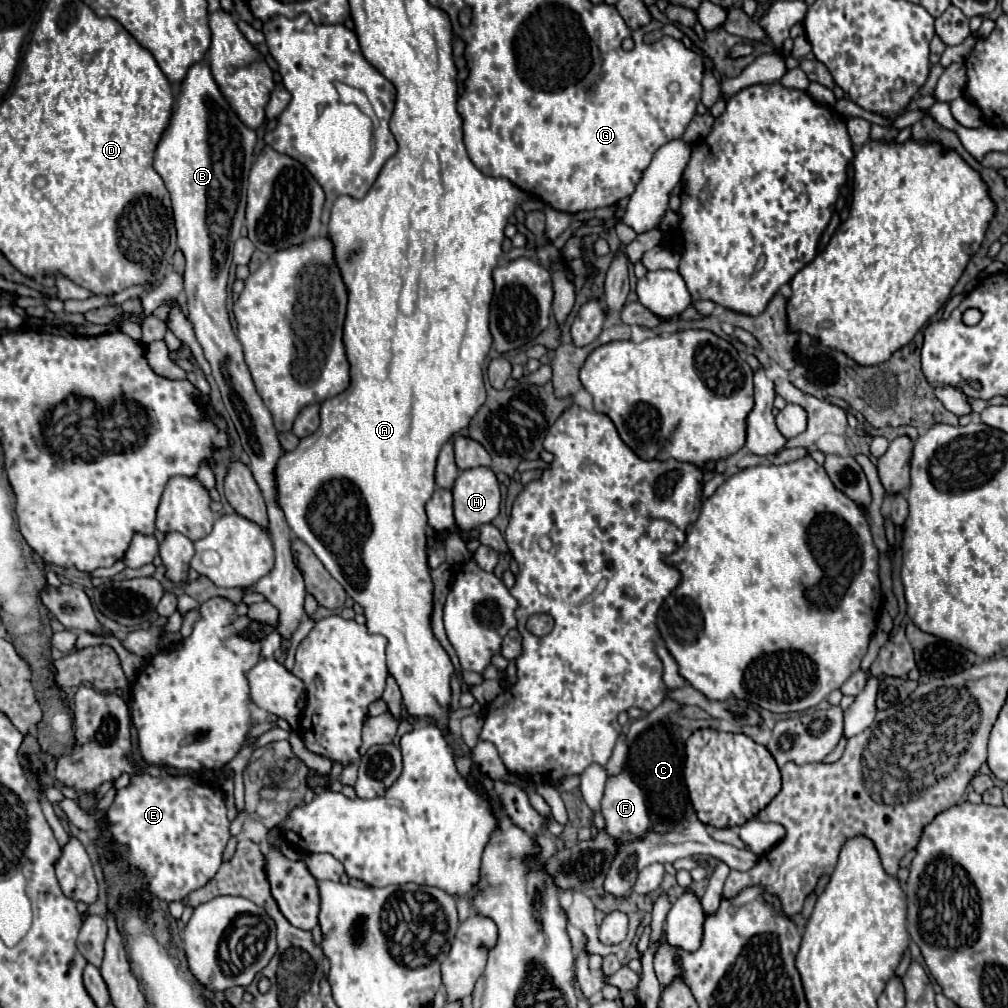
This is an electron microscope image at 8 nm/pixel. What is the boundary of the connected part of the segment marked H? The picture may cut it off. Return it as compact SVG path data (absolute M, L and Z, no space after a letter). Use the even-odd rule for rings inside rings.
M490 467L462 471L452 487L454 517L460 531L490 523L500 509L500 483Z

